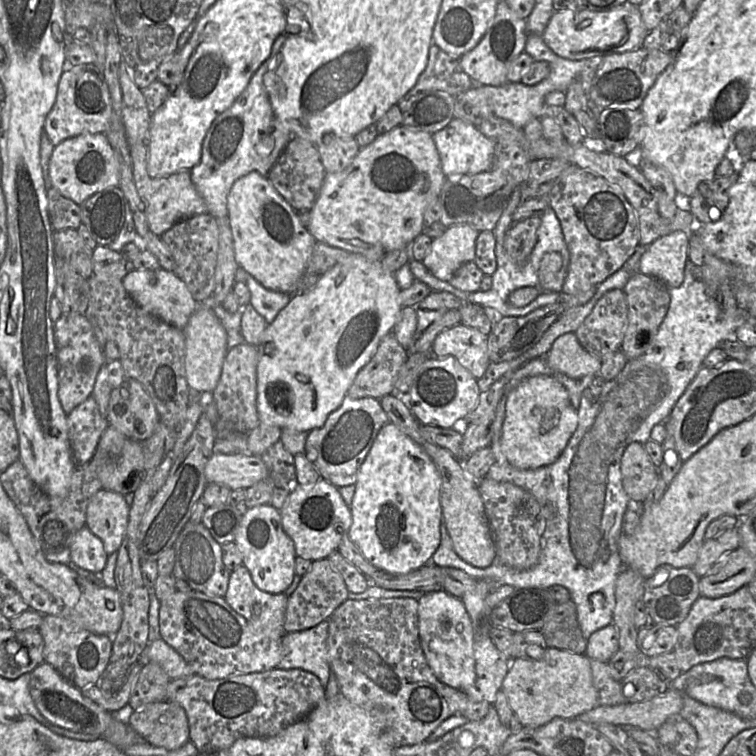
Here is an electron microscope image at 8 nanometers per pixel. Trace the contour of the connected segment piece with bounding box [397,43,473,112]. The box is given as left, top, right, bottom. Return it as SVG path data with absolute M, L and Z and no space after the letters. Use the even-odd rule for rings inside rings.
M432 43L425 70L415 86L400 99L397 105L402 112L405 112L421 92L439 90L456 97L472 86L473 81L464 72L459 59L448 55Z

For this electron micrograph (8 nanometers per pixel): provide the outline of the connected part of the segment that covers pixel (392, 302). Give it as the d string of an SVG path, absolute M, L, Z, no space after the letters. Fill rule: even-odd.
M350 253L340 263L328 270L311 289L302 293L292 294L287 306L266 327L261 337L261 342L257 347L259 351L257 364L257 413L259 422L281 429L288 428L304 433L323 427L329 414L341 406L357 373L370 361L382 338L393 330L402 309L402 306L398 303L400 291L401 289L397 285L394 273L386 271L382 266L381 260L372 261L361 254Z

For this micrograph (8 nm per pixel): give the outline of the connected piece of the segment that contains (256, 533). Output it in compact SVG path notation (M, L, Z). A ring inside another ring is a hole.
M271 505L244 509L233 543L242 557L242 565L249 571L257 588L271 594L281 594L288 589L296 575L296 553L293 541L282 528L277 509Z

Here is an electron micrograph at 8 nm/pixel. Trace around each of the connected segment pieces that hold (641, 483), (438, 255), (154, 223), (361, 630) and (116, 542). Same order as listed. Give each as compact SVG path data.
M630 443L620 462L621 482L631 500L643 501L656 486L659 471L651 461L644 444Z
M468 224L449 226L440 237L432 239L423 265L439 280L449 282L461 265L474 260L478 235L479 231Z
M147 143L131 144L129 151L134 183L145 205L145 214L151 232L161 236L177 222L195 215L207 213L206 203L196 189L190 171L179 171L163 178L153 179L147 172Z
M384 598L384 599L366 599L366 600L345 600L327 619L328 620L328 664L330 669L334 672L339 692L351 703L361 706L363 708L380 707L389 712L389 727L393 729L393 746L395 748L414 745L424 742L436 728L448 717L452 715L463 715L469 721L478 721L484 718L492 704L487 701L475 702L472 701L464 691L455 689L449 685L441 682L432 672L429 667L424 652L421 647L418 626L418 601L413 598Z
M106 489L99 490L87 505L86 526L101 539L108 555L122 545L129 512L124 495Z

